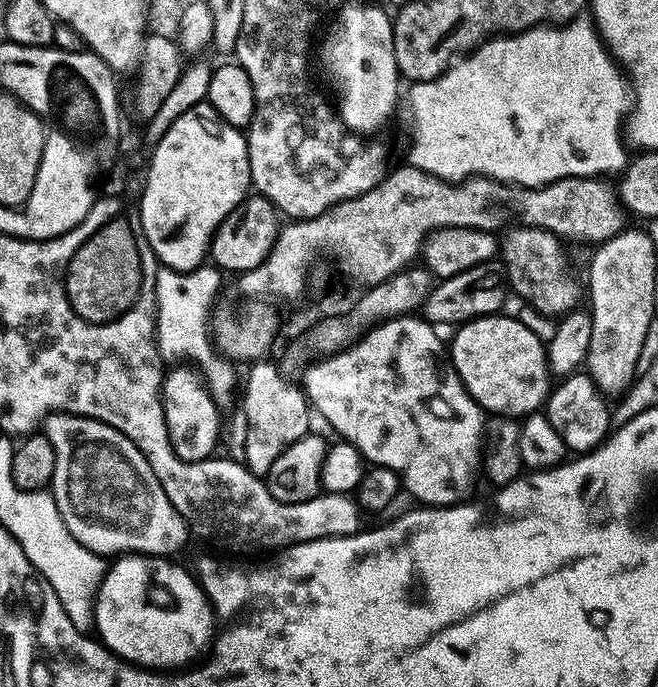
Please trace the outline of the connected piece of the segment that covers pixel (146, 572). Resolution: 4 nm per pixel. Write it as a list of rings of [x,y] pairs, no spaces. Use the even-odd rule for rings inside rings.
[[[125,554],[113,559],[104,573],[104,581],[100,583],[96,595],[94,628],[97,633],[100,631],[98,636],[104,647],[130,664],[149,670],[180,670],[199,661],[213,643],[213,605],[209,604],[199,579],[189,569],[188,573],[182,565],[175,564],[174,561],[175,559],[163,556]]]

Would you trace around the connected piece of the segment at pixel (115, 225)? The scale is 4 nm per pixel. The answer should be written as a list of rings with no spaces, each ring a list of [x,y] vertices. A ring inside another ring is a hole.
[[[119,216],[102,226],[75,251],[64,275],[64,289],[71,308],[89,324],[107,324],[136,304],[141,292],[139,237]],[[136,235],[136,236],[135,236]]]

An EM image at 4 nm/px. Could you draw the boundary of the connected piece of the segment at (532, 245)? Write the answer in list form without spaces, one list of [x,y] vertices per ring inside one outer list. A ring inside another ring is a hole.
[[[509,225],[499,237],[498,256],[507,274],[509,289],[524,299],[529,307],[536,308],[539,312],[549,316],[561,316],[565,312],[575,311],[584,298],[583,287],[568,275],[566,260],[562,252],[561,239],[553,232],[542,230],[540,227],[530,227],[528,225]]]

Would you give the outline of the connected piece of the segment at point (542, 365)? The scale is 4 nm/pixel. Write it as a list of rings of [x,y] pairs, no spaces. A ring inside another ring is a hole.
[[[493,314],[480,316],[477,320],[468,320],[455,329],[456,337],[450,340],[450,362],[456,367],[460,381],[474,397],[476,403],[485,413],[497,416],[523,418],[539,413],[545,407],[550,391],[550,369],[545,341],[534,334],[534,330],[526,330],[526,326],[515,315]]]

